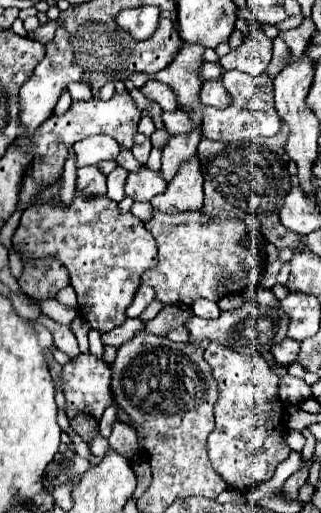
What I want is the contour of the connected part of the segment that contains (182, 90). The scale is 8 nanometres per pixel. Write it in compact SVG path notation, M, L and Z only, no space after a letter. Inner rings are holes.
M184 44L176 56L176 60L162 72L156 72L154 75L145 73L134 73L129 80L140 89L147 80L154 79L160 82L166 82L176 94L178 94L178 106L180 110L184 108L194 108L194 112L190 112L190 116L196 122L202 122L202 104L198 100L198 92L202 82L198 80L198 70L200 70L200 60L202 60L202 46L194 44L188 46Z

